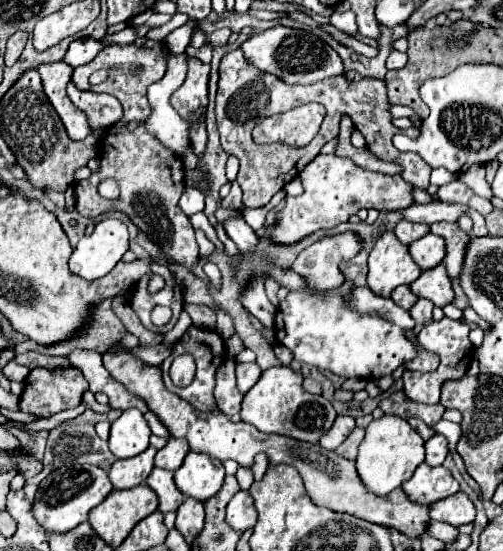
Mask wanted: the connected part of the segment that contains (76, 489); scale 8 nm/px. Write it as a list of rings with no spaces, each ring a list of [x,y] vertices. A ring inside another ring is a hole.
[[[65,465],[61,469],[53,469],[39,483],[35,499],[33,499],[33,515],[47,535],[65,533],[85,523],[89,511],[97,507],[101,501],[105,501],[111,489],[113,485],[105,469],[95,467],[95,465]]]

